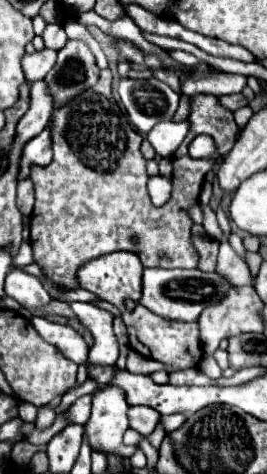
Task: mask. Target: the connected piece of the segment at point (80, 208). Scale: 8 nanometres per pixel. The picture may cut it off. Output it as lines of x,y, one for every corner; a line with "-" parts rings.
106,68
100,72
100,80
90,90
78,94
64,108
56,110
52,116
52,144
54,158
48,166
32,166
32,182
36,188
36,204
30,214
30,242
34,264
42,268
42,276
58,286
60,290
80,288
78,270
104,254
116,250
128,250
140,256
144,266
162,266
162,268
198,268
198,252
190,242
192,234
192,218
188,216
190,206
198,204
198,194
204,182
204,176
214,166
214,160
194,160
188,154
188,144
196,134
210,134
216,140
218,152
228,152
238,134
238,126
230,110
226,110
216,96
200,94
192,98
192,112
188,116
192,128
180,148
172,156
174,172
172,172
172,196
164,206
154,206
150,202
146,190
146,160
140,152
140,134
130,128
126,114
120,112
114,96
112,96
112,72

